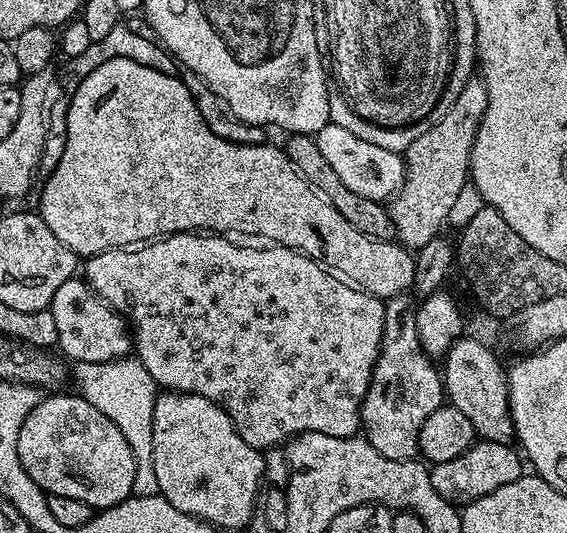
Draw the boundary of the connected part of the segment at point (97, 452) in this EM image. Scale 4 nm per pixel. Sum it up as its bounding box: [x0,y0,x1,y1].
[18,394,135,510]

